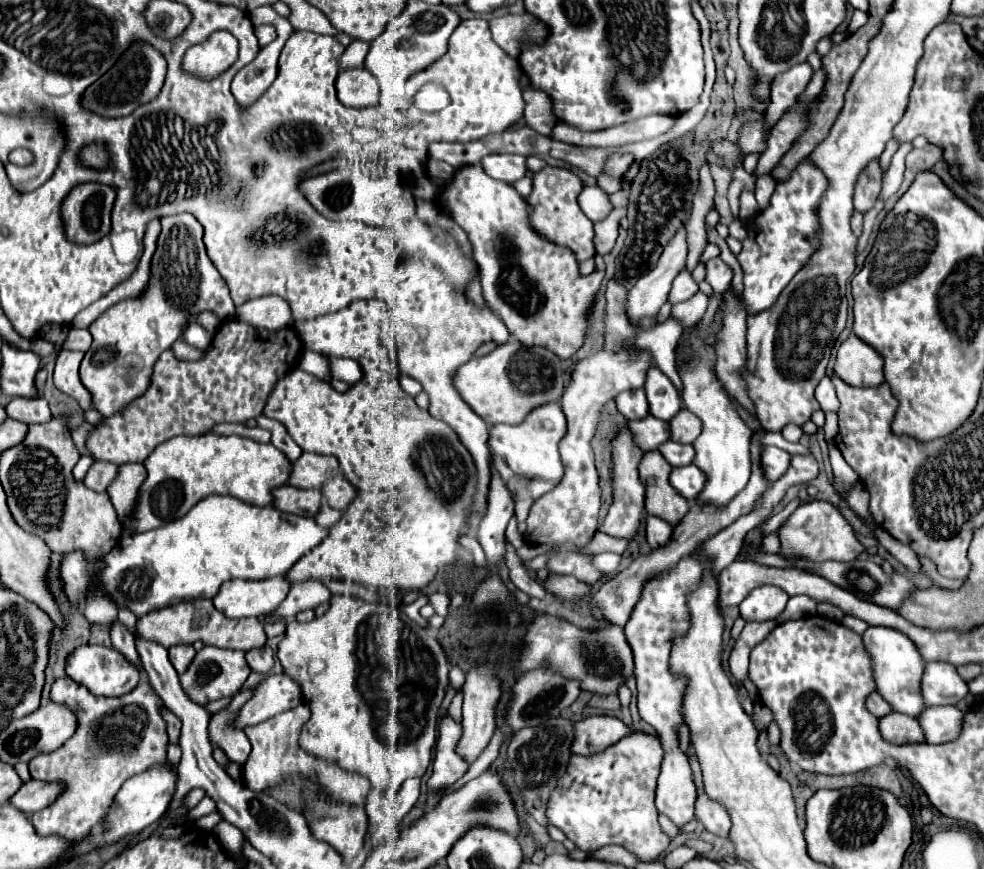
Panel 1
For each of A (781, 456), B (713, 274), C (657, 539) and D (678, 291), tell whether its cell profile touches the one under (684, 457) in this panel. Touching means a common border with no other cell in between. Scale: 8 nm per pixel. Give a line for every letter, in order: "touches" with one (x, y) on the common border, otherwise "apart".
A: apart
B: apart
C: apart
D: apart

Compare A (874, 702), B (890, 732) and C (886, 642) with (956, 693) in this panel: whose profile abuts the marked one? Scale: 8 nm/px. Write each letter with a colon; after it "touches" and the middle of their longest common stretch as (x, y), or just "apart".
A: apart
B: apart
C: touches (921, 686)

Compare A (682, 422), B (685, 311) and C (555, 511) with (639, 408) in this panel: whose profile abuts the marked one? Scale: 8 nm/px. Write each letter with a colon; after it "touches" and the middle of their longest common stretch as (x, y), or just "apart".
A: apart
B: apart
C: touches (629, 390)

